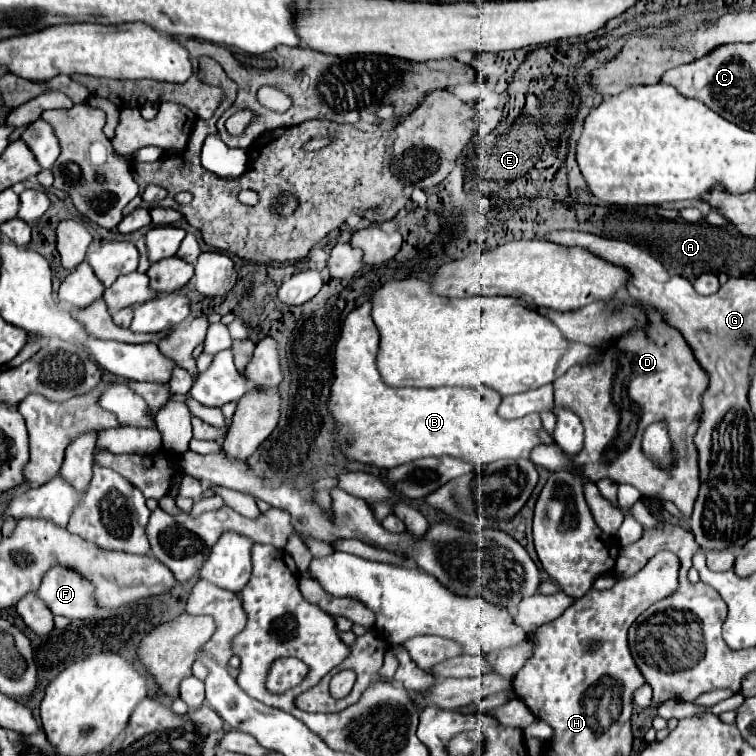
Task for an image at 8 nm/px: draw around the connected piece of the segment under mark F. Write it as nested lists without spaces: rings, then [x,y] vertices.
[[[62,565],[50,569],[36,591],[38,599],[54,615],[64,615],[70,619],[88,619],[98,615],[100,609],[94,605],[92,593],[94,589],[90,589],[90,583],[84,577],[78,577],[74,569]]]

